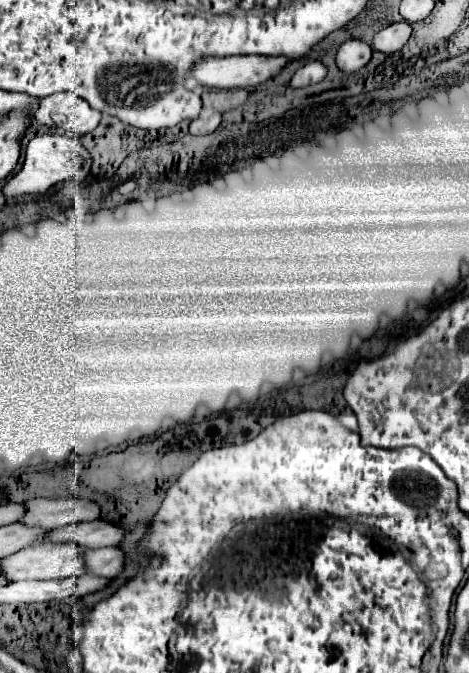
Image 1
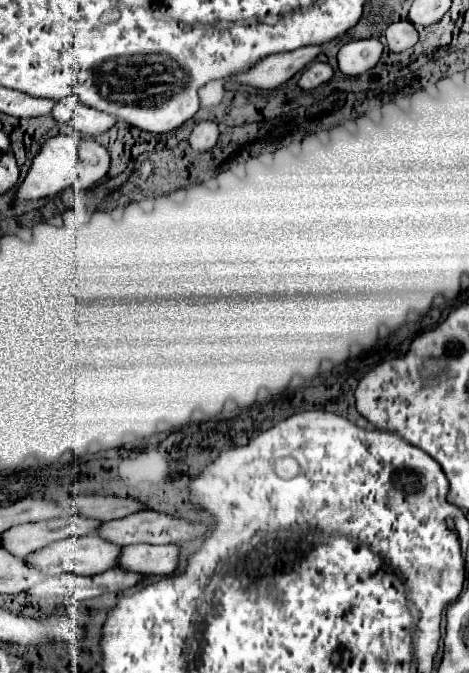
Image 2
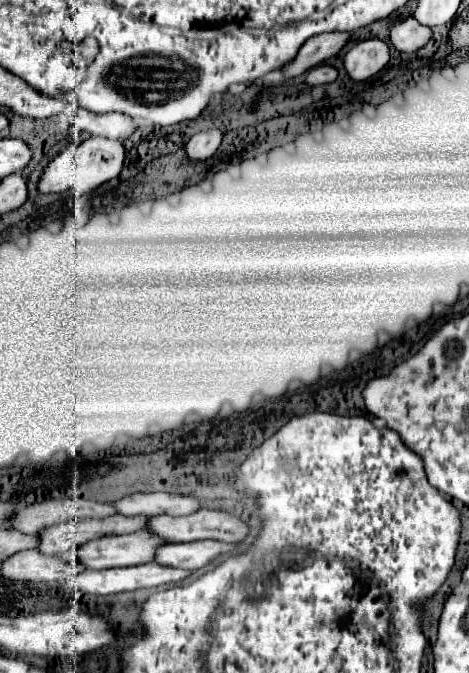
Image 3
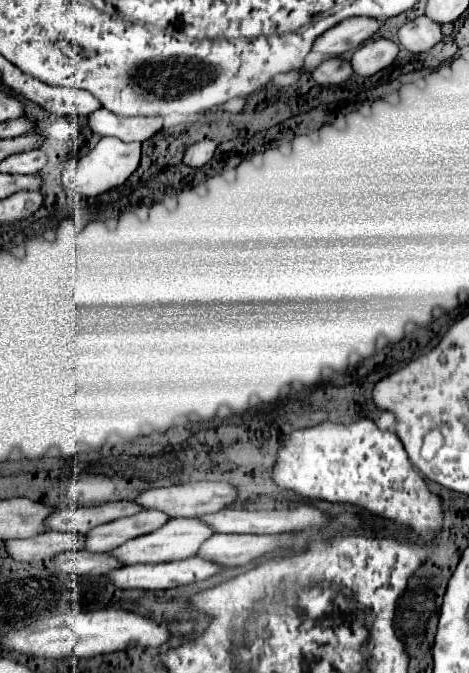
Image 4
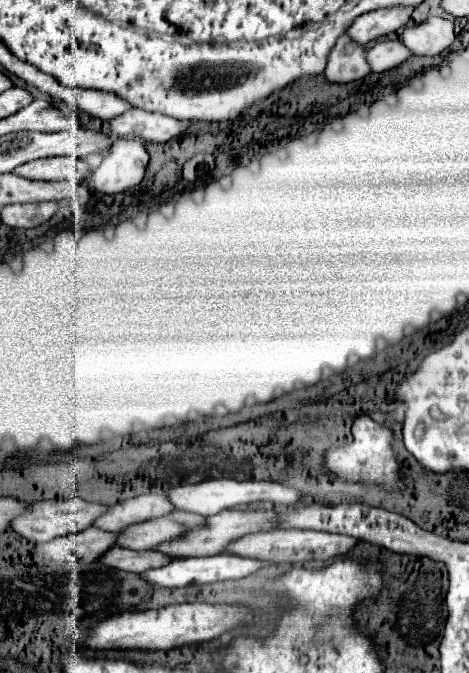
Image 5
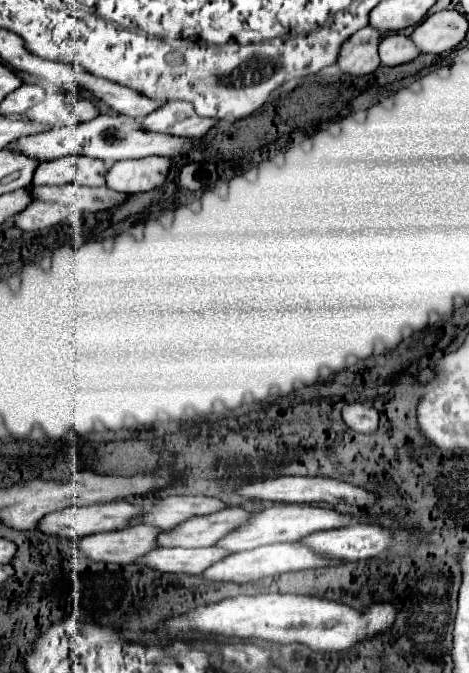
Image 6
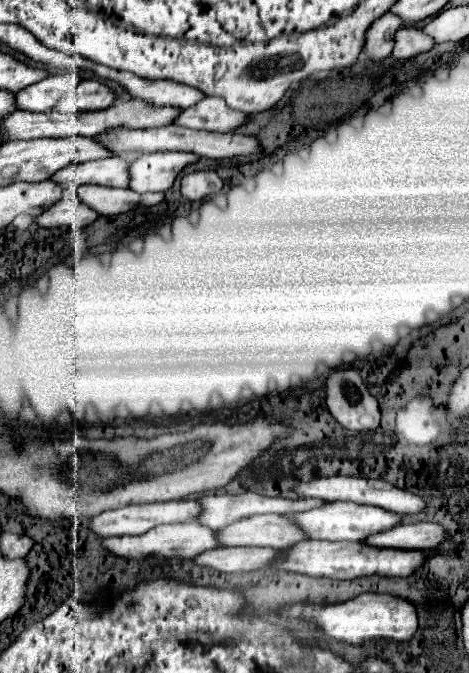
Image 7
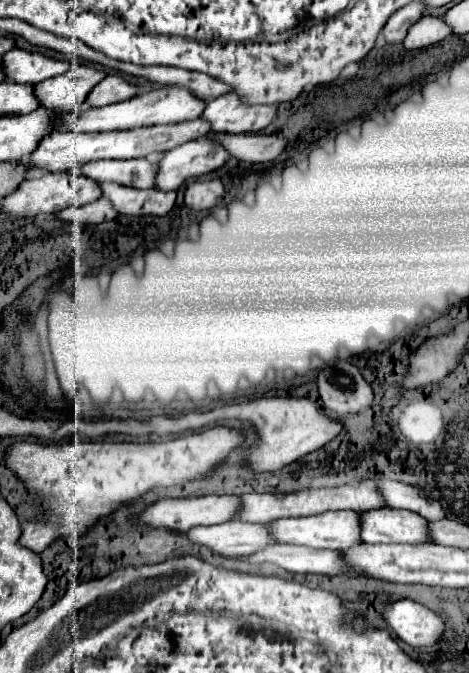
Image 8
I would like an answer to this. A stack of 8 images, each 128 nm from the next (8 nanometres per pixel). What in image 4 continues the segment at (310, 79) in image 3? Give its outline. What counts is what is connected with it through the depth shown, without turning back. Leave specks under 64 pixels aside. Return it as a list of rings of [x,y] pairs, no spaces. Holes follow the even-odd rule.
[[[326,58],[314,72],[312,78],[318,84],[342,84],[352,76],[350,62],[340,60],[340,58]]]

